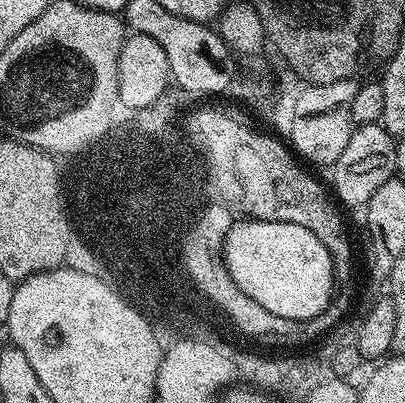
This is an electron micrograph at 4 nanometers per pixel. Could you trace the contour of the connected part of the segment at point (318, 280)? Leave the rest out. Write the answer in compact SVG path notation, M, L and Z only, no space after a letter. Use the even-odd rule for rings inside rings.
M241 219L226 234L222 257L229 278L239 286L242 294L248 295L270 314L282 319L305 322L322 314L331 303L338 284L335 266L332 265L332 258L326 246L306 227L292 222Z

